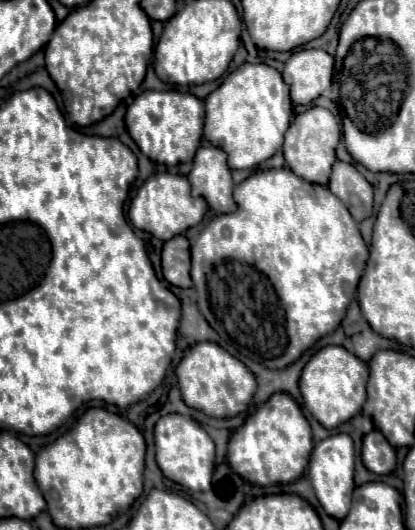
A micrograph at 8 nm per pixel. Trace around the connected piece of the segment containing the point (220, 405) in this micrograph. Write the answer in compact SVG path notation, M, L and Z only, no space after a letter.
M198 342L188 348L176 368L176 376L184 404L212 418L238 416L250 406L256 390L254 374L238 358L234 358L214 342Z

